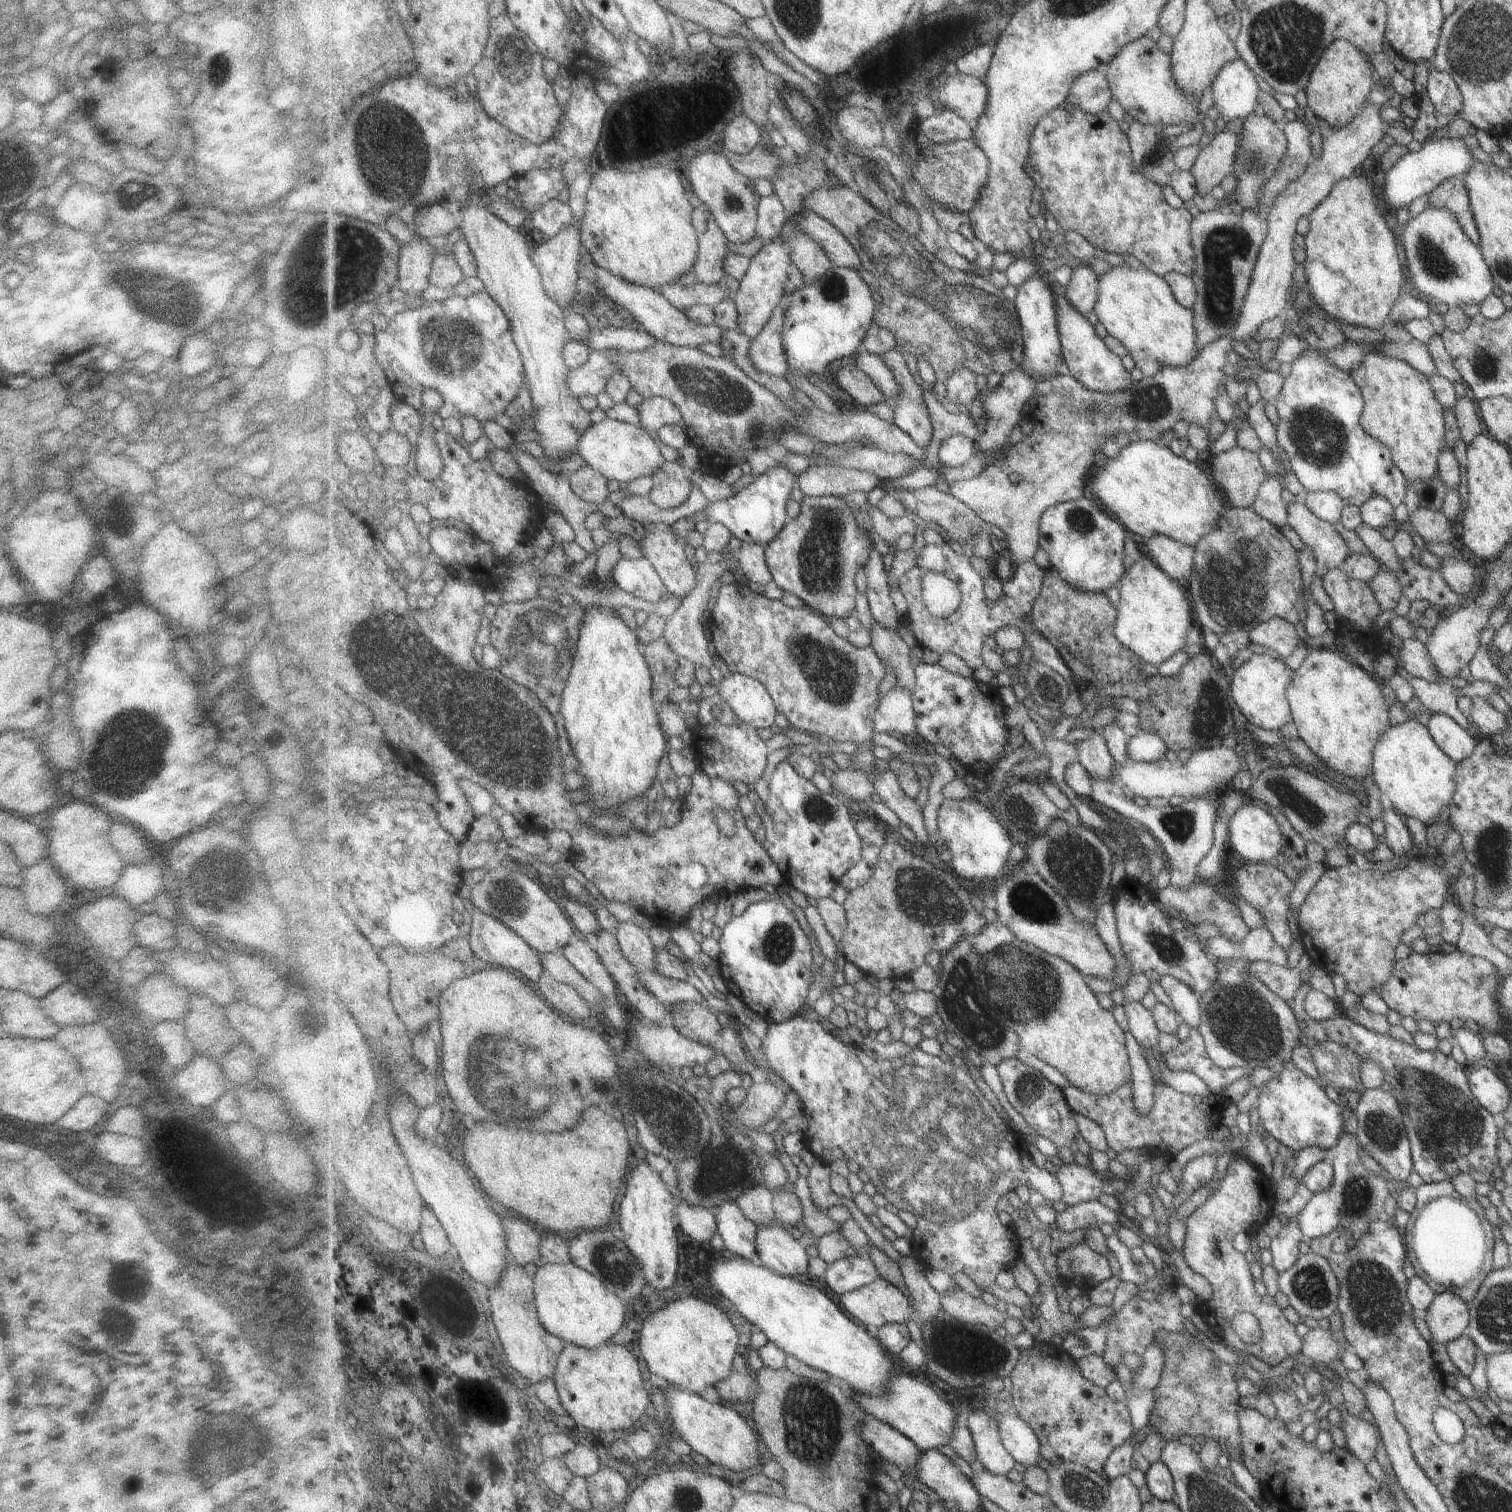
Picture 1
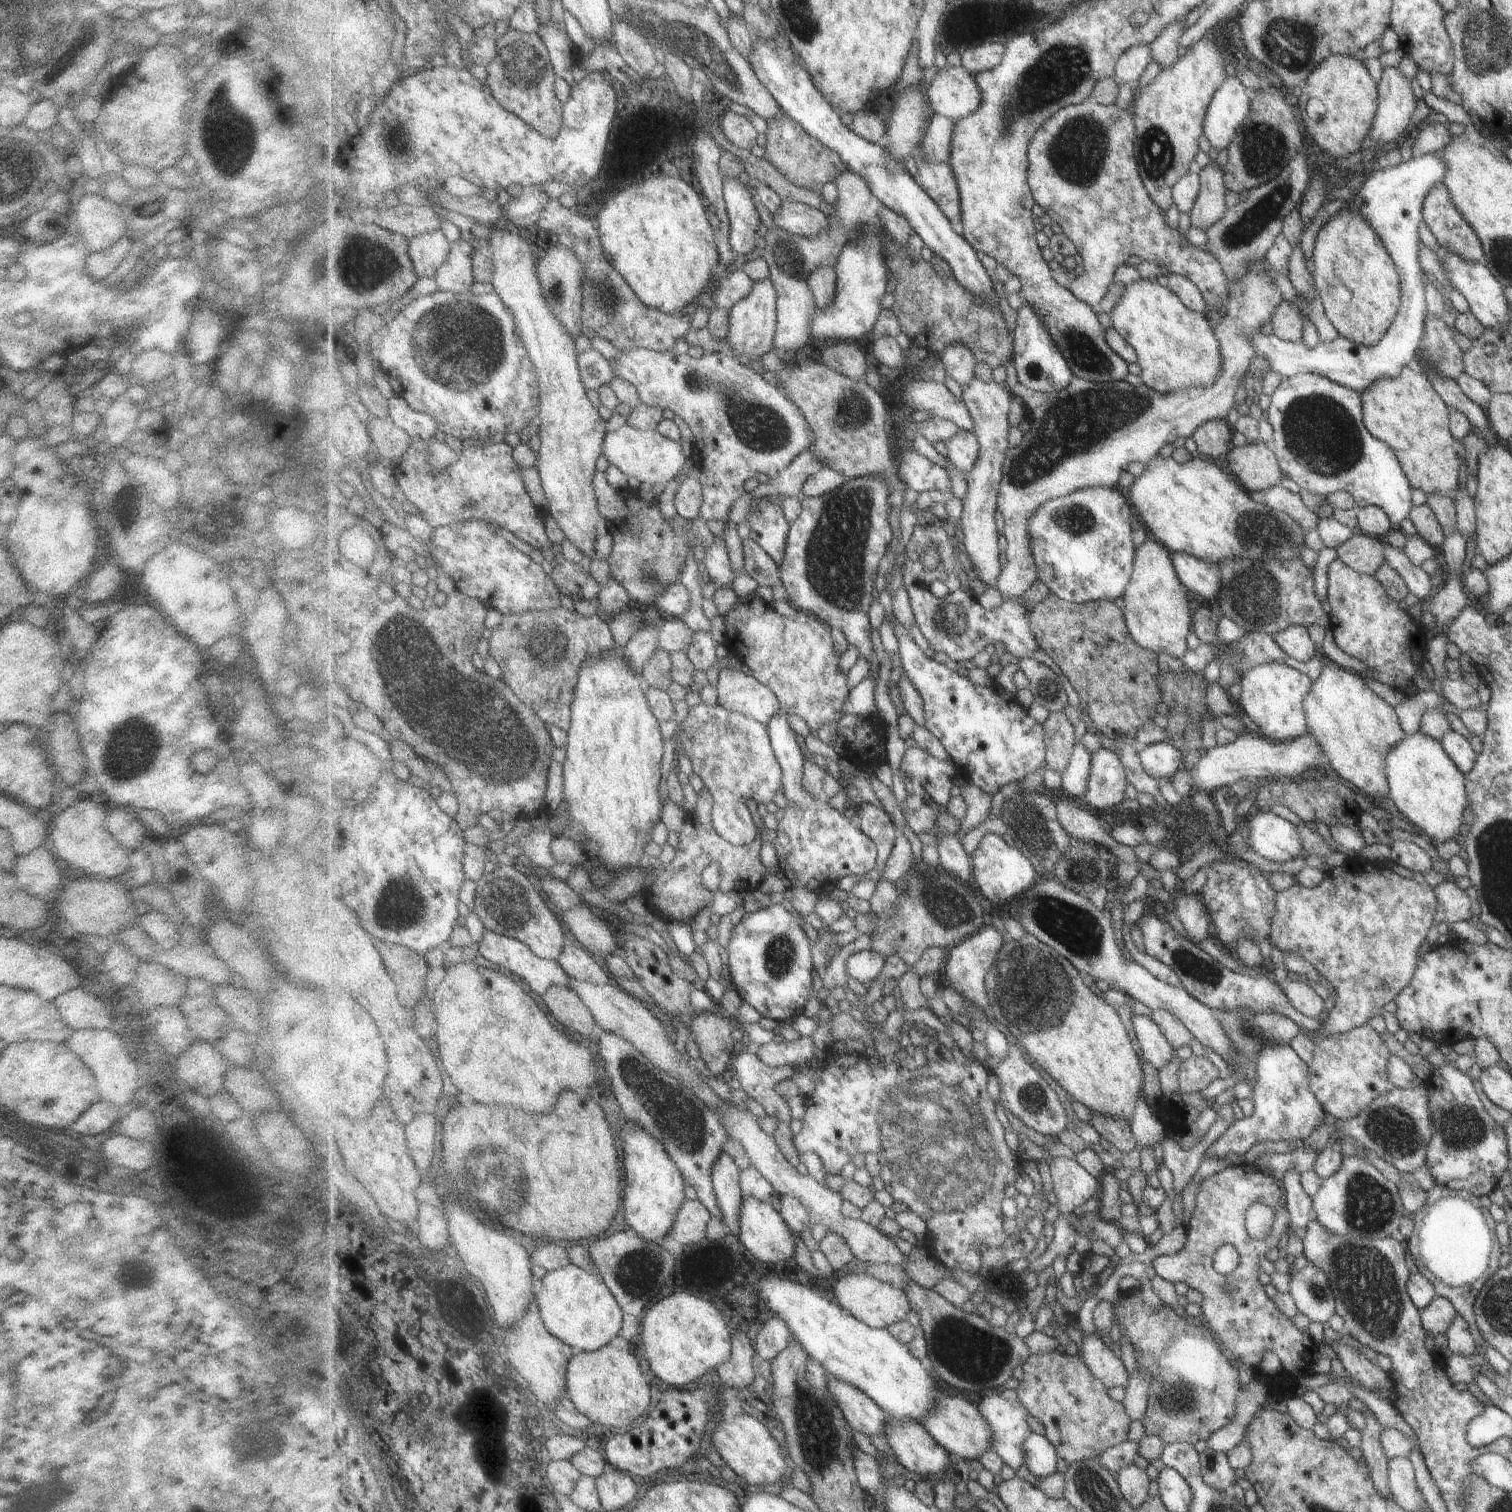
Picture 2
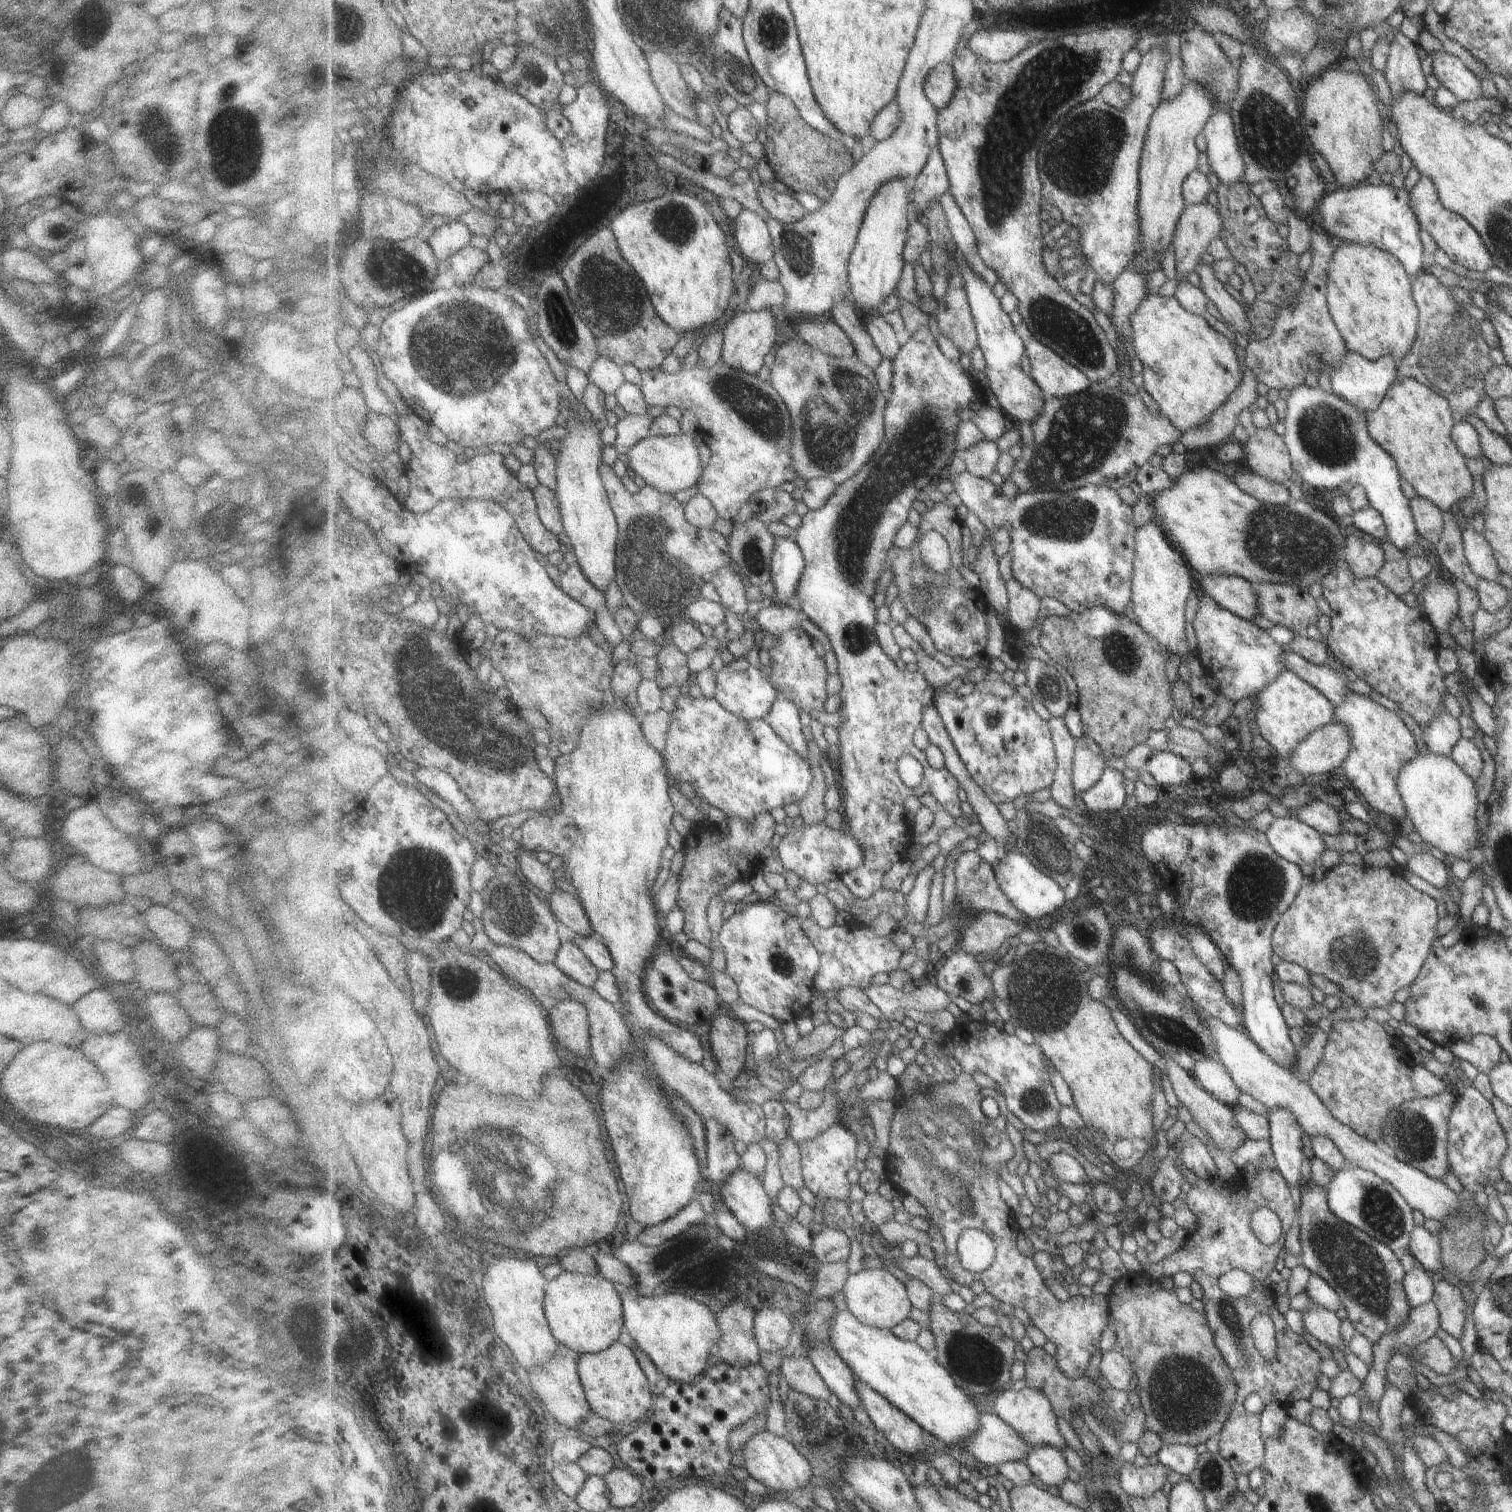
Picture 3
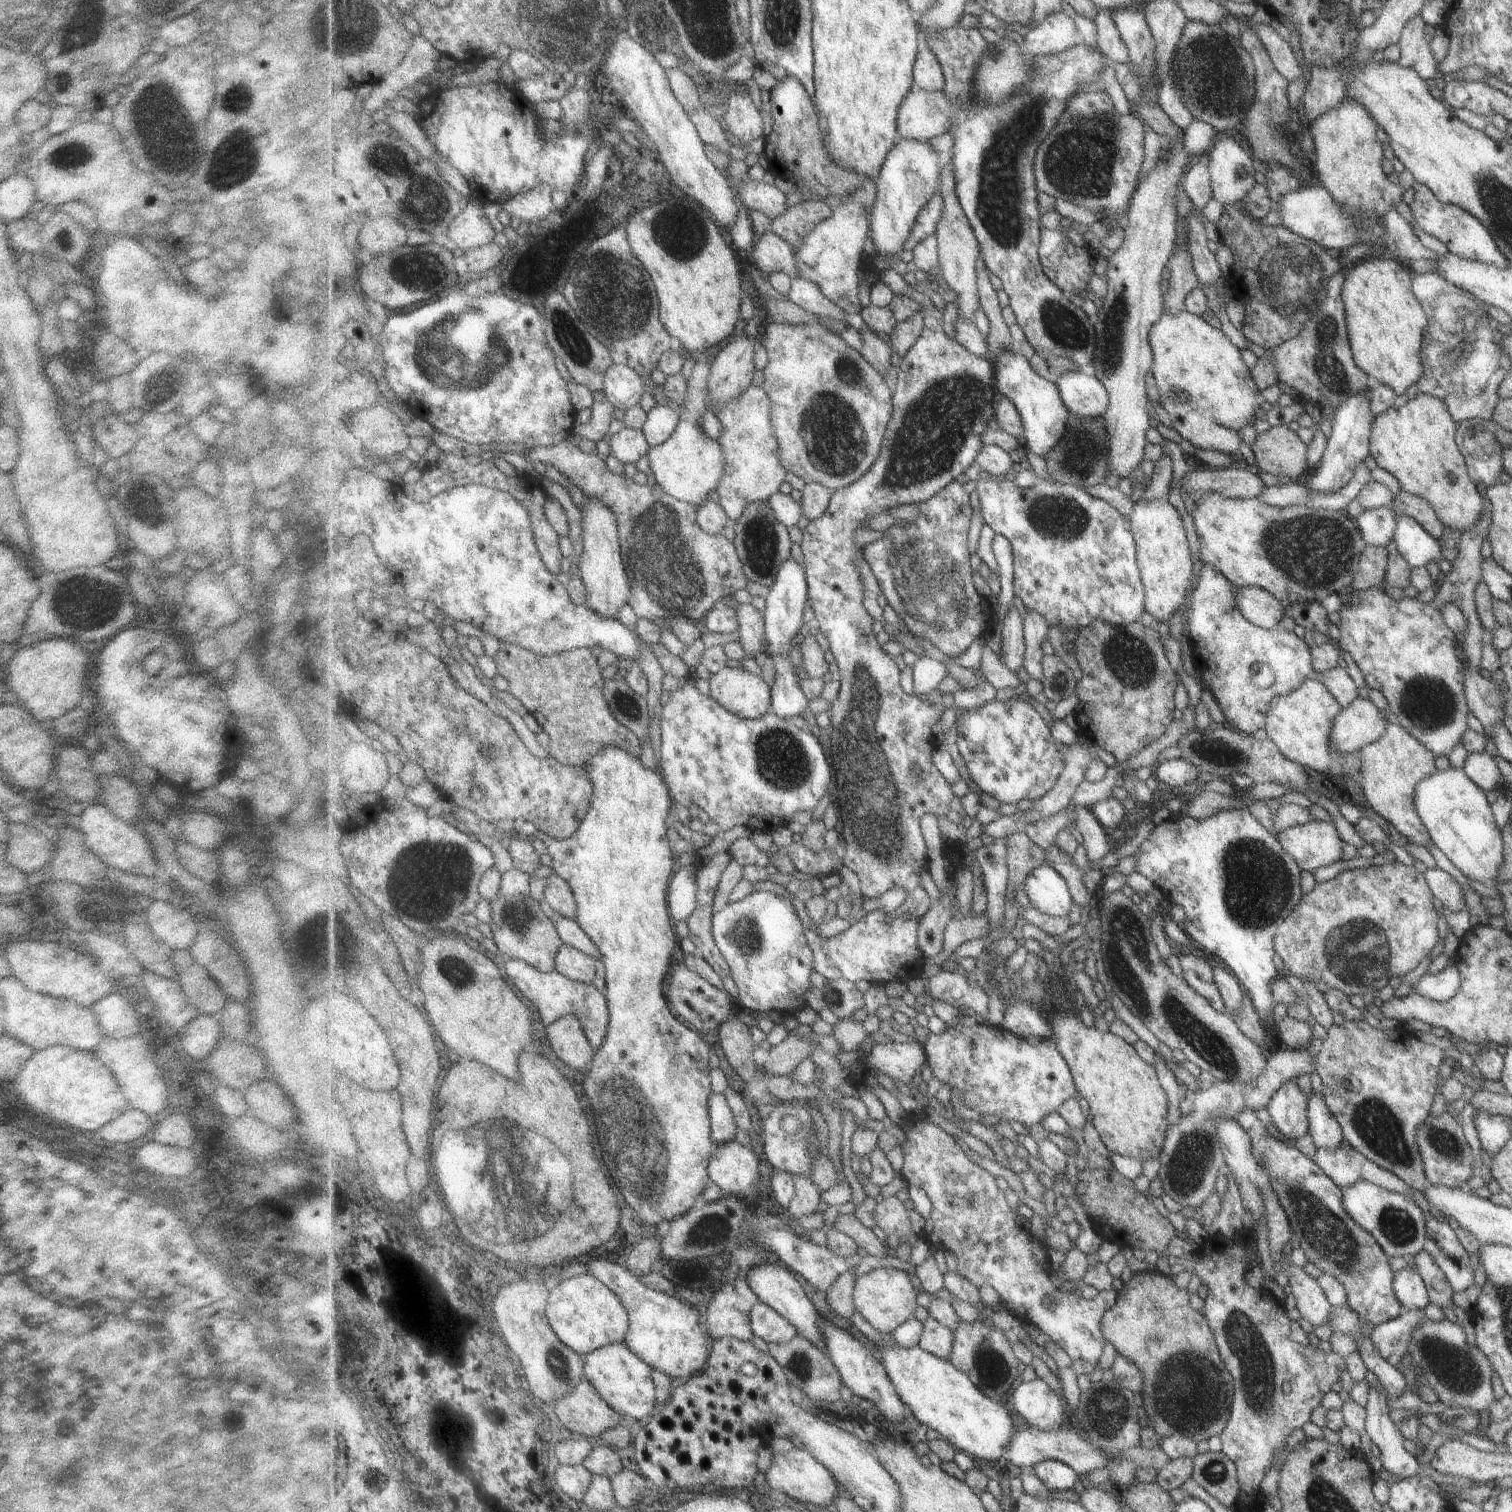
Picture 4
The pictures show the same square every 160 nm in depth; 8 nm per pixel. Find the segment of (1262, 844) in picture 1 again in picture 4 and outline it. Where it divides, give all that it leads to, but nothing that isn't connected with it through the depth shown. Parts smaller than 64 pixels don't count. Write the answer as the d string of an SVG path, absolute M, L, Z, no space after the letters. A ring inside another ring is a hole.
M1313 820L1305 824L1271 832L1282 844L1283 851L1297 864L1300 871L1312 873L1320 866L1337 862L1341 858L1341 838L1332 822Z

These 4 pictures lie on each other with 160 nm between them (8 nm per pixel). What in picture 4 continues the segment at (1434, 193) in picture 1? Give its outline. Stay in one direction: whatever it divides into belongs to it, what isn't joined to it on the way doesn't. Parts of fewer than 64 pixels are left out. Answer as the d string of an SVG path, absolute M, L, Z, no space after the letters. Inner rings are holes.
M1413 183L1407 194L1407 204L1409 209L1411 209L1416 226L1422 232L1439 240L1449 254L1459 256L1459 258L1463 258L1467 262L1479 262L1487 266L1495 266L1499 269L1511 266L1507 262L1507 258L1503 258L1503 254L1499 254L1499 250L1495 248L1495 242L1493 242L1491 234L1483 228L1483 224L1477 221L1475 216L1467 214L1465 210L1461 210L1457 206L1441 204L1423 184Z

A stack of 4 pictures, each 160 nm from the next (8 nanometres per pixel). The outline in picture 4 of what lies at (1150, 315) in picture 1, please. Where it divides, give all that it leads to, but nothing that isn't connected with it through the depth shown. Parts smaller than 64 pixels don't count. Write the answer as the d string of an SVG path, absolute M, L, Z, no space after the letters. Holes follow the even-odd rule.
M1163 310L1163 317L1151 326L1150 342L1154 351L1154 369L1151 374L1159 390L1158 401L1166 410L1175 430L1197 449L1226 452L1233 456L1233 452L1237 452L1239 448L1239 430L1256 420L1255 410L1259 410L1257 384L1253 382L1247 366L1241 362L1239 350L1227 340L1227 334L1223 330L1213 328L1201 316L1187 310L1179 314Z

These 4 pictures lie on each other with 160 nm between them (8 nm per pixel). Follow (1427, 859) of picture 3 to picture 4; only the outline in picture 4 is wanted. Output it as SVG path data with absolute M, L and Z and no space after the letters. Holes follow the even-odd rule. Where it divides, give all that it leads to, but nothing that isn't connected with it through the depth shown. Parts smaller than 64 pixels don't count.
M1427 868L1422 876L1431 895L1439 900L1446 913L1457 913L1466 908L1462 890L1449 873L1439 868Z

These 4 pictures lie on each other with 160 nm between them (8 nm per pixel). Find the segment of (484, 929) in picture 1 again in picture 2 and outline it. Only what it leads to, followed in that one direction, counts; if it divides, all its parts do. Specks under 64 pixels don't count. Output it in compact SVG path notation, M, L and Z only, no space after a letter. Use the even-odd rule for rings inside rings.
M485 928L482 940L476 945L477 953L504 968L505 972L512 973L515 977L523 978L531 990L535 990L537 996L543 996L552 986L569 987L570 978L565 969L555 959L544 959L536 955L527 946L527 943L502 935Z

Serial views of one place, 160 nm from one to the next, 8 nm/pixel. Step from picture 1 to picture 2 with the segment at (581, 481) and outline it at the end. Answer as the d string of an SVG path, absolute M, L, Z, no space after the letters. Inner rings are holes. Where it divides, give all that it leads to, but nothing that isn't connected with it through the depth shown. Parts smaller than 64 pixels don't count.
M605 471L595 474L594 490L599 511L609 522L617 522L617 530L613 530L614 549L611 550L611 557L607 558L612 576L627 588L630 598L639 609L656 606L657 594L661 594L669 582L676 582L679 574L683 574L687 550L692 550L693 545L698 543L706 552L715 542L715 534L709 530L707 521L691 521L679 515L673 520L665 520L657 500L621 496L620 492L607 482Z

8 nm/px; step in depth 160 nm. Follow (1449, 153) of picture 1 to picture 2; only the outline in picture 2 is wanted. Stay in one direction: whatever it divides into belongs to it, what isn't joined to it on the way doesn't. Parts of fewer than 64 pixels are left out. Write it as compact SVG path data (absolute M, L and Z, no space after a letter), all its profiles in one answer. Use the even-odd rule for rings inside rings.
M1435 152L1411 156L1409 160L1396 166L1373 171L1361 188L1355 192L1356 195L1349 204L1349 208L1358 209L1359 216L1367 220L1367 224L1375 230L1398 275L1397 314L1379 341L1367 346L1367 344L1337 336L1330 342L1317 342L1313 348L1308 348L1302 340L1288 342L1276 335L1255 334L1251 338L1251 346L1258 351L1259 356L1267 360L1271 371L1281 375L1282 378L1298 373L1314 373L1361 393L1361 390L1368 388L1369 384L1379 376L1395 378L1403 366L1411 363L1411 356L1415 348L1418 348L1420 338L1423 336L1423 320L1427 315L1424 311L1424 292L1427 289L1427 282L1417 259L1420 242L1417 226L1422 221L1421 208L1425 196L1431 190L1431 186L1442 182L1445 172L1447 172L1447 166Z

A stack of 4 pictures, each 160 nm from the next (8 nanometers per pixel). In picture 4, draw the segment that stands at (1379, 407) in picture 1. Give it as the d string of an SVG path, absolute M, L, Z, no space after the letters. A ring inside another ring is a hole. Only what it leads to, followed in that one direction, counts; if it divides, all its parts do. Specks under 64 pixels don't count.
M1415 394L1397 408L1385 408L1377 414L1370 425L1368 436L1368 454L1378 468L1385 470L1397 479L1401 491L1423 498L1434 509L1441 525L1453 530L1469 530L1479 520L1482 510L1482 498L1475 483L1469 478L1464 466L1463 456L1454 442L1455 422L1447 413L1445 404L1431 394Z

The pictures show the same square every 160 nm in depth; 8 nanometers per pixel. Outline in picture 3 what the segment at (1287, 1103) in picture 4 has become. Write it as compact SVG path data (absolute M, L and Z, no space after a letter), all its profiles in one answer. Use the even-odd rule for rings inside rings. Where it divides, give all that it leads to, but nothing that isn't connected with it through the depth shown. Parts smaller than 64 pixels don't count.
M1271 1110L1268 1112L1269 1120L1269 1145L1273 1159L1273 1167L1283 1182L1290 1189L1297 1192L1300 1186L1302 1154L1301 1144L1303 1132L1299 1130L1299 1124L1295 1124L1293 1116L1287 1110Z

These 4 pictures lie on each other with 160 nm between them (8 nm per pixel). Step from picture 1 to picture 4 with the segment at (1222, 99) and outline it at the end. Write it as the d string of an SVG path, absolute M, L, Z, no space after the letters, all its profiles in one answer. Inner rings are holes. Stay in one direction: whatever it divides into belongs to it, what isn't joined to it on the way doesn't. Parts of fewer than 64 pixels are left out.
M1223 133L1218 134L1208 152L1213 199L1223 207L1242 200L1255 186L1255 170L1248 152Z

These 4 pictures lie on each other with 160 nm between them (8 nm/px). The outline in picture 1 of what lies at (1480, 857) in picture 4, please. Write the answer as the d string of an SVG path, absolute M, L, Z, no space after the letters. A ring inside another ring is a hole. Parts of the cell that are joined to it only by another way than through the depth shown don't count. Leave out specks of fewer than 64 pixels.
M1412 719L1397 726L1387 726L1377 738L1371 750L1370 776L1390 808L1403 817L1428 825L1446 812L1453 794L1455 766L1456 763L1435 746L1425 726Z

